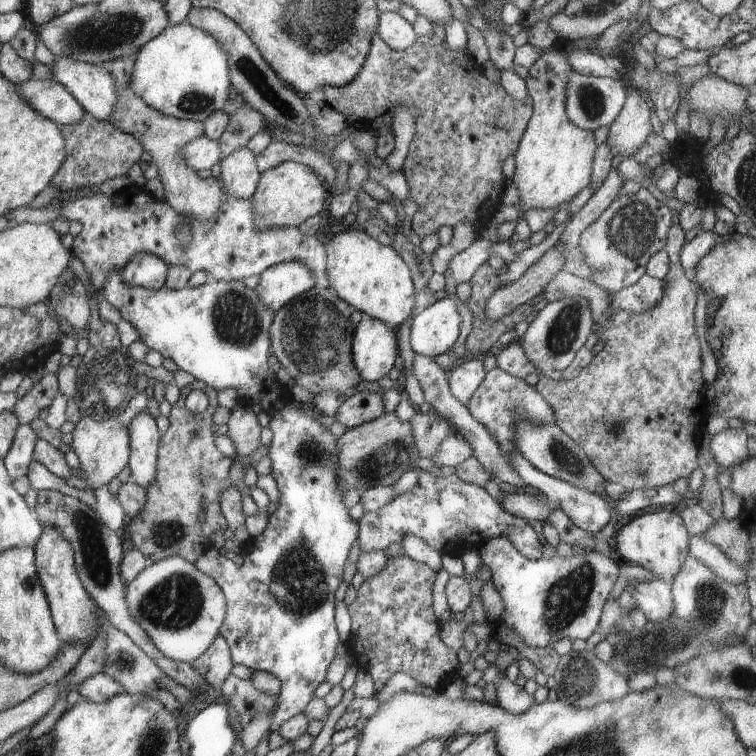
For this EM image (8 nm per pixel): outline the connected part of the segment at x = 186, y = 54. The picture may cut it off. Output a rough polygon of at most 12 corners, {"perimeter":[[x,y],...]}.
{"perimeter":[[168,25],[129,86],[164,116],[203,122],[231,91],[211,33]]}

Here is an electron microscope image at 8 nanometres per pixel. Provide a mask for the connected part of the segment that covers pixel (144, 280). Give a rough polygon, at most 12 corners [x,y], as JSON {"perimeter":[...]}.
{"perimeter":[[137,252],[122,269],[125,283],[159,289],[169,264]]}

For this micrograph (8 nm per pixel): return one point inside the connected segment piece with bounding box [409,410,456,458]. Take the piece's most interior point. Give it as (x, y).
(428, 430)

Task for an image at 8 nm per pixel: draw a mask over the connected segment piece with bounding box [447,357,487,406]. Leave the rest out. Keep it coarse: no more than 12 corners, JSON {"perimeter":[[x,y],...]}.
{"perimeter":[[481,357],[448,372],[451,394],[464,406],[487,370]]}

